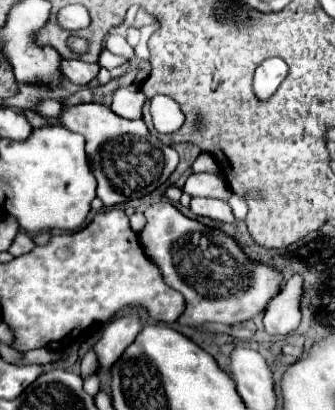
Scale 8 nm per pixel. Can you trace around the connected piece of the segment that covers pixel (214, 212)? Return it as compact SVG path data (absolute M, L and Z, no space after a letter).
M191 198L191 212L197 216L207 216L221 222L233 222L235 216L225 200L213 198Z

